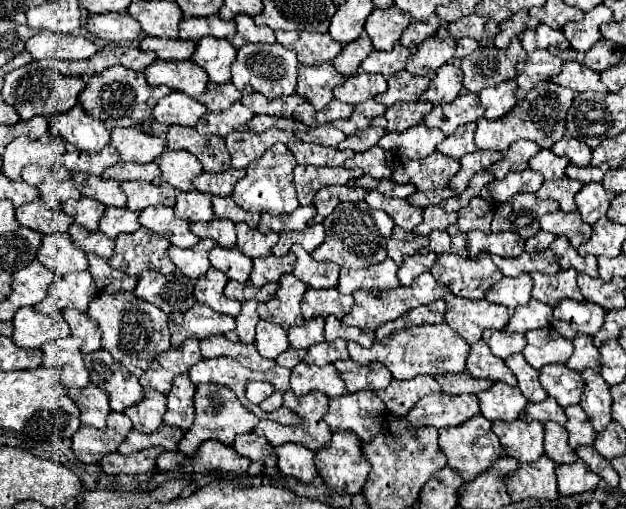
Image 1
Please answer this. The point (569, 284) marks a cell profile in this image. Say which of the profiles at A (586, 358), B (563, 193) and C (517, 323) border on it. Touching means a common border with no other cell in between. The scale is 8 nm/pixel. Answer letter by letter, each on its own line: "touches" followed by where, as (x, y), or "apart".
A: apart
B: apart
C: touches (542, 302)

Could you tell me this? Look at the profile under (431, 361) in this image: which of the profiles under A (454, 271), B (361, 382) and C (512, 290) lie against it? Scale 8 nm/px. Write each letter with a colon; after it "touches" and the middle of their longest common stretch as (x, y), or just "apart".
A: apart
B: touches (373, 364)
C: apart

